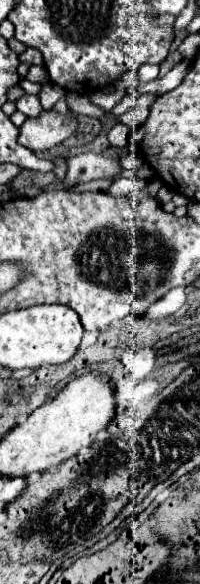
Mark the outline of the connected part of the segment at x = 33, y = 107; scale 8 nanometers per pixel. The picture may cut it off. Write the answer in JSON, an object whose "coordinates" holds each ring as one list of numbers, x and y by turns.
{"coordinates":[[22,95,16,101,16,109,22,111,26,117,38,117,42,111,42,105,40,105,40,99,36,95]]}

